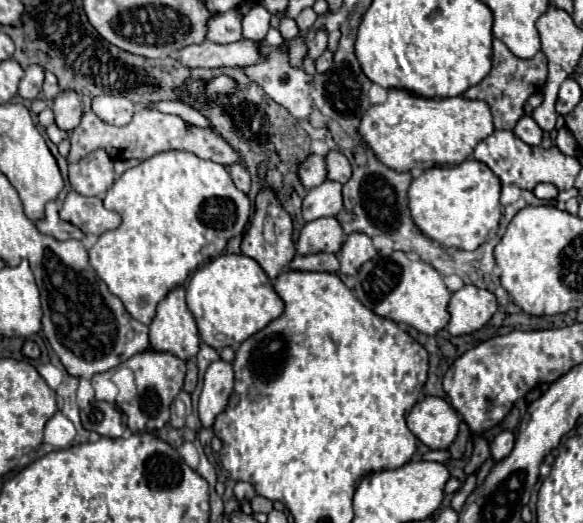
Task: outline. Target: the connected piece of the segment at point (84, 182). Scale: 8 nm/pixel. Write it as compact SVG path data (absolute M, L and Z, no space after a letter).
M96 150L68 166L68 180L78 194L100 196L114 184L114 162L104 150Z

